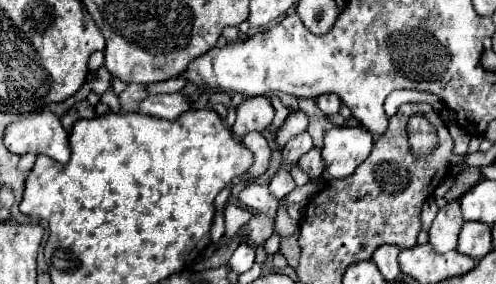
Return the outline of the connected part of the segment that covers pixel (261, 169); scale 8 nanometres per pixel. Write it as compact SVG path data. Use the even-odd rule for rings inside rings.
M249 133L243 137L243 145L253 153L255 157L255 163L251 165L249 173L253 177L259 177L267 171L269 163L271 163L271 147L267 143L267 139L261 135L261 133Z

